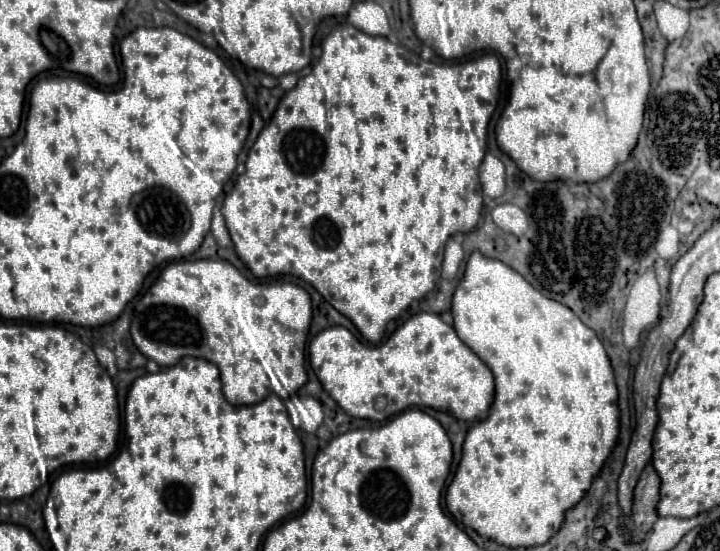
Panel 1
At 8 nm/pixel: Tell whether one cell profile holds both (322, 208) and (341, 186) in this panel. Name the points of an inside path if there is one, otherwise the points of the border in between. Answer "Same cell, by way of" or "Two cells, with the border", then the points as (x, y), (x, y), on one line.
Same cell, by way of (323, 196)

